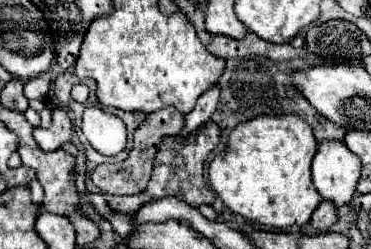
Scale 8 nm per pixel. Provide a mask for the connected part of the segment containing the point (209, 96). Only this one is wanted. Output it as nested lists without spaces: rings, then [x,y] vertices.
[[[216,82],[214,86],[210,86],[210,90],[206,90],[206,92],[198,98],[194,110],[186,116],[186,126],[182,128],[180,134],[190,134],[192,130],[196,130],[196,128],[202,126],[204,122],[208,122],[208,118],[212,116],[212,112],[214,112],[216,106],[218,106],[218,96],[220,96],[220,86],[218,86],[218,82]]]

